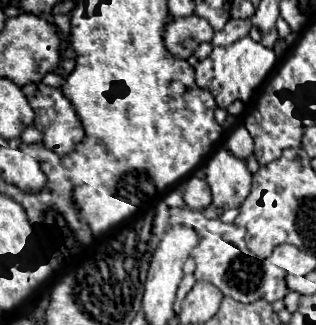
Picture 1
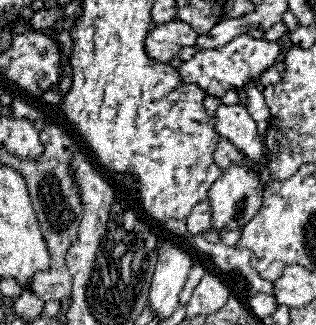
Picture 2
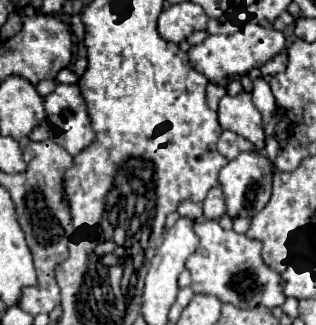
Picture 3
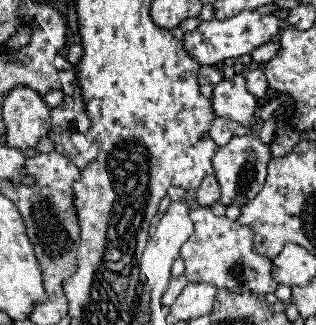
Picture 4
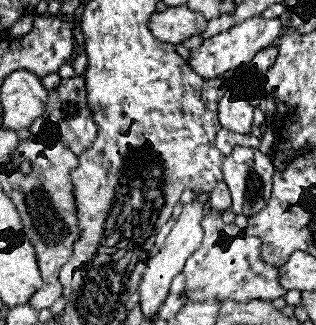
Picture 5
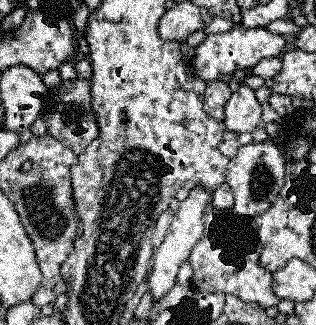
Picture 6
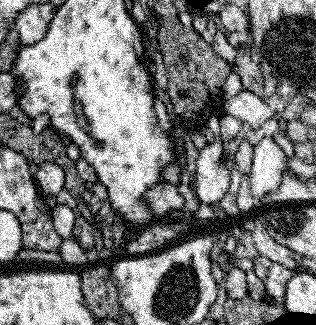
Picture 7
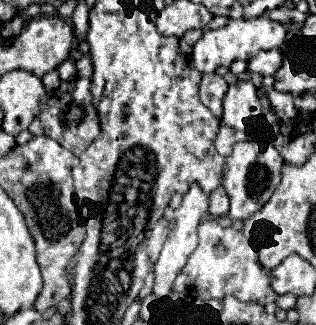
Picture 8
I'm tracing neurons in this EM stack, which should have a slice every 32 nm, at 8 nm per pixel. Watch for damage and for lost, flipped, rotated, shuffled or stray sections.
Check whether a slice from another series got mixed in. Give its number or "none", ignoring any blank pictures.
7

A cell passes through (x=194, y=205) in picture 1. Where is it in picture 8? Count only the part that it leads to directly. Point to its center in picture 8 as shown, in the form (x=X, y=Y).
(x=219, y=206)

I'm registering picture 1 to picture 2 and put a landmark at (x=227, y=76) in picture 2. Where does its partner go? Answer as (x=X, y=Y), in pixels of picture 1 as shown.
(x=235, y=80)

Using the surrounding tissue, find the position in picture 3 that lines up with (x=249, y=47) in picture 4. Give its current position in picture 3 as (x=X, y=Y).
(x=256, y=60)

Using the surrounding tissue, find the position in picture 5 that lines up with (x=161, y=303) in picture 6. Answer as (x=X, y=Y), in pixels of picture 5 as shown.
(x=153, y=311)

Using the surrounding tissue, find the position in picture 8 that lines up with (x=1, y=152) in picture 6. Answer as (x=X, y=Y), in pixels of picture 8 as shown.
(x=0, y=153)

